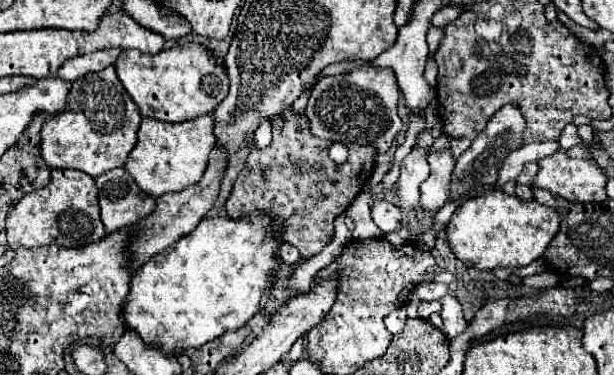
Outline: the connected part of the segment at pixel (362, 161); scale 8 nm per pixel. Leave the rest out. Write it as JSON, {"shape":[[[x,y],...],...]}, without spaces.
{"shape":[[[293,108],[273,116],[271,128],[271,144],[267,148],[251,148],[247,164],[225,202],[225,210],[229,218],[241,218],[251,210],[273,212],[285,224],[283,240],[293,244],[303,258],[313,258],[329,244],[335,218],[349,208],[369,182],[377,150],[371,144],[345,144],[349,158],[345,164],[335,164],[327,154],[331,142],[313,136],[305,112],[293,112]]]}

